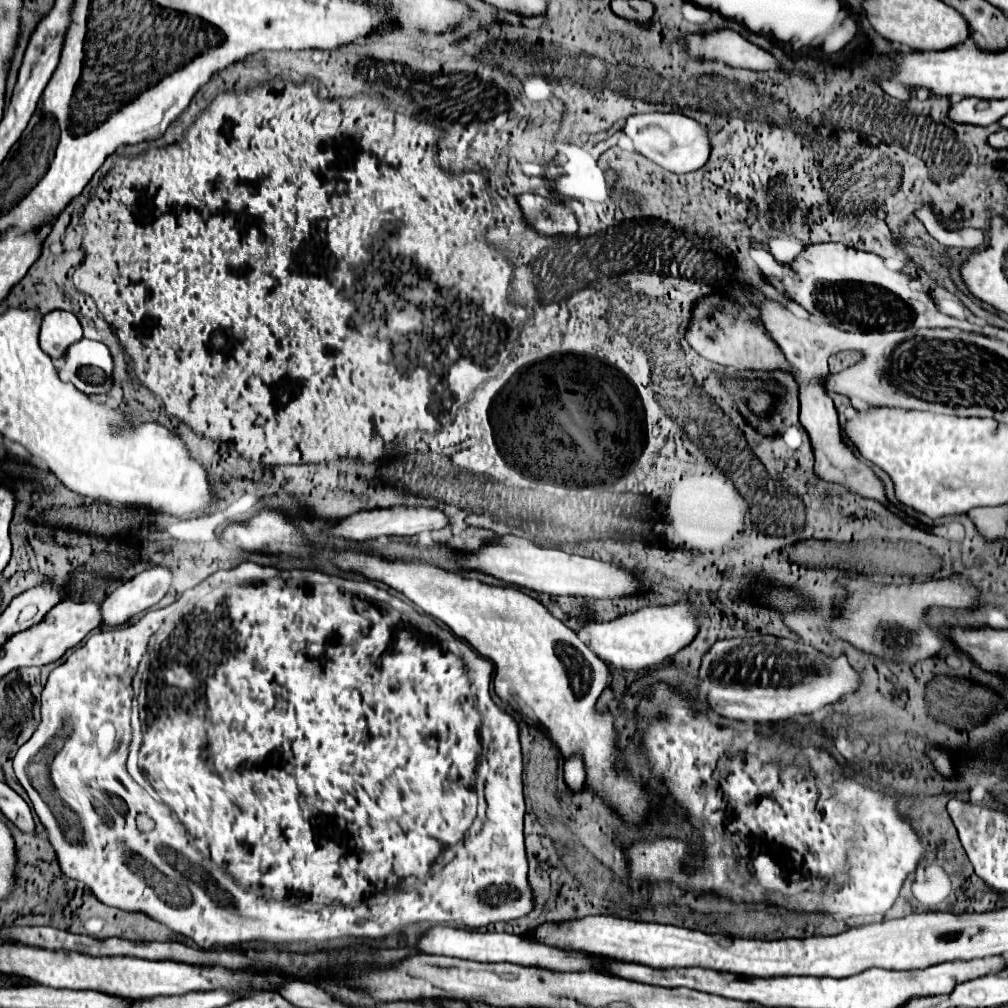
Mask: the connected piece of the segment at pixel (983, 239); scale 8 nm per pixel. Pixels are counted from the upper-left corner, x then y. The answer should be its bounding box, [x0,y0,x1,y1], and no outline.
[915,208,989,252]

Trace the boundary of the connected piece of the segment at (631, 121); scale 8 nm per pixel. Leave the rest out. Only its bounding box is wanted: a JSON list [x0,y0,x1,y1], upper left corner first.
[623,112,711,174]

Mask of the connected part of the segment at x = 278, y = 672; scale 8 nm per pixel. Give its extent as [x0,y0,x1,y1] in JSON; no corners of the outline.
[13,562,531,950]

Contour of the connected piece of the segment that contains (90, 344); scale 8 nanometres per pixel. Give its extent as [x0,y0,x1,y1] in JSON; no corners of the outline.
[59,338,113,394]

